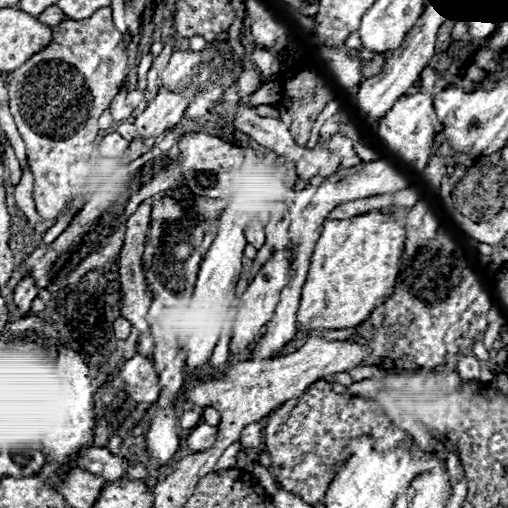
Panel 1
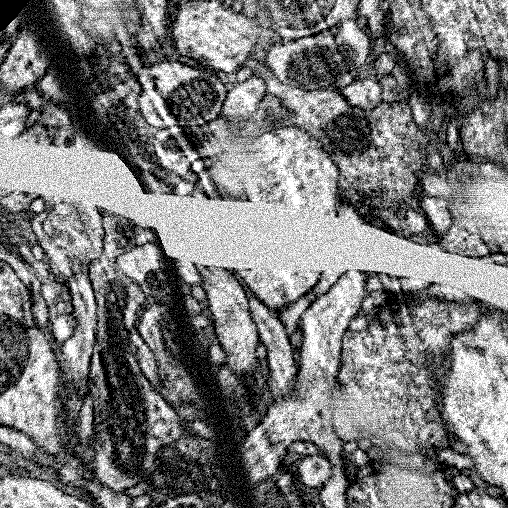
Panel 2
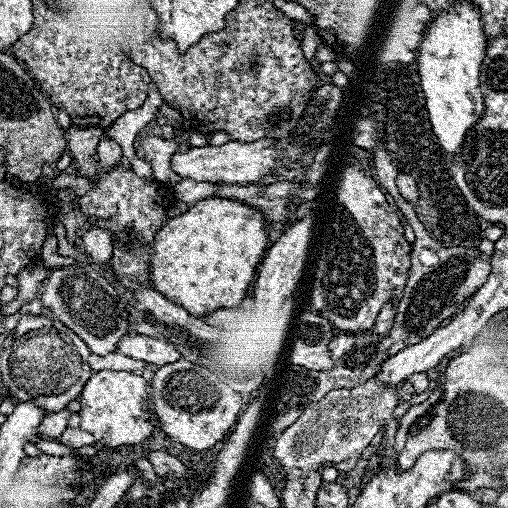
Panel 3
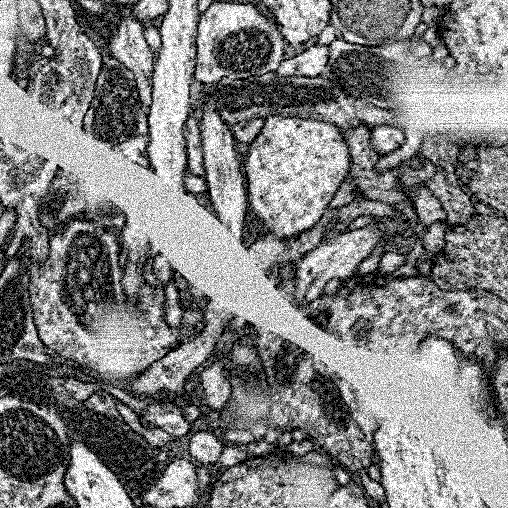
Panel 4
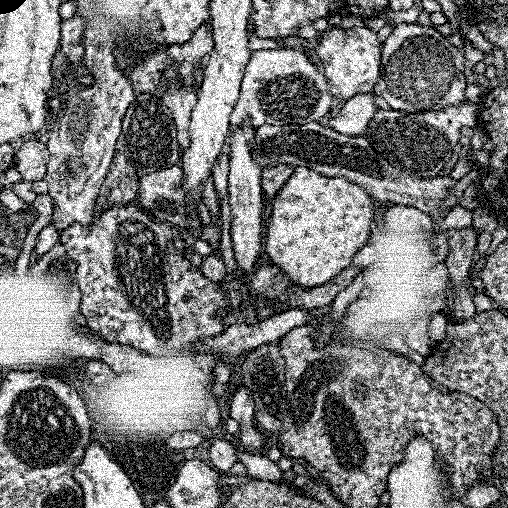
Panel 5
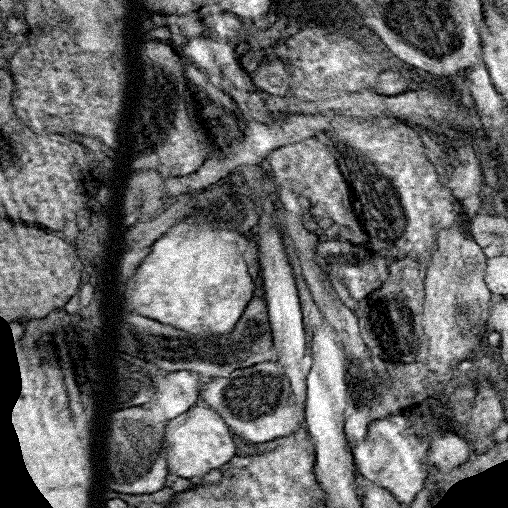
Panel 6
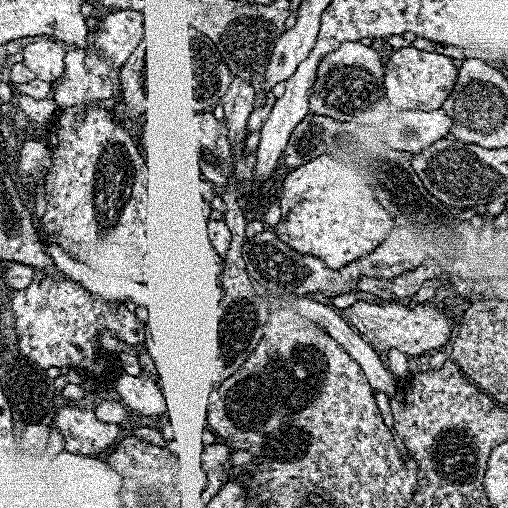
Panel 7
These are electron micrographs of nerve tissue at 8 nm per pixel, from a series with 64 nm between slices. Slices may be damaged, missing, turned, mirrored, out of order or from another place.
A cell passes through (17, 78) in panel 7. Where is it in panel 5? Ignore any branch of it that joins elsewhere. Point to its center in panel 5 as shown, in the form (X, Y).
(24, 190)

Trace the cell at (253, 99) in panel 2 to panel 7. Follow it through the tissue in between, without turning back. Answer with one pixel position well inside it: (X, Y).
(412, 130)

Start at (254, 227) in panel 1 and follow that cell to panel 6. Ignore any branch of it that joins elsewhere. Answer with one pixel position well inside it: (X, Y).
(293, 201)

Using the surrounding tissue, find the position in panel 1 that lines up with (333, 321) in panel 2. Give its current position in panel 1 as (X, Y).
(325, 365)

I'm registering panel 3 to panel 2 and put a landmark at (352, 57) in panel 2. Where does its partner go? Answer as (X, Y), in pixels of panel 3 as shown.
(73, 282)

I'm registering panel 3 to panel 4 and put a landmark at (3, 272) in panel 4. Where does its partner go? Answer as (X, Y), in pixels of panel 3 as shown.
(421, 333)

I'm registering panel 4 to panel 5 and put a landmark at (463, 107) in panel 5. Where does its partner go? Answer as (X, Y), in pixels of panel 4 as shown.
(422, 30)

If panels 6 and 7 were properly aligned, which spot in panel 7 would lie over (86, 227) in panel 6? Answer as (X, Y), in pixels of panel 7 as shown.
(428, 348)

